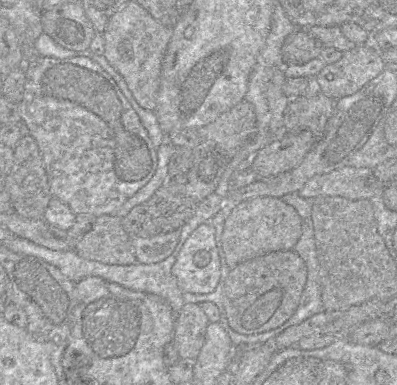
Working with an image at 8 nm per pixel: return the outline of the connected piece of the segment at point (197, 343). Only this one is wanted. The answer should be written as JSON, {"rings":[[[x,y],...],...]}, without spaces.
{"rings":[[[185,303],[177,314],[173,342],[179,357],[195,360],[205,342],[210,323],[199,304]]]}

